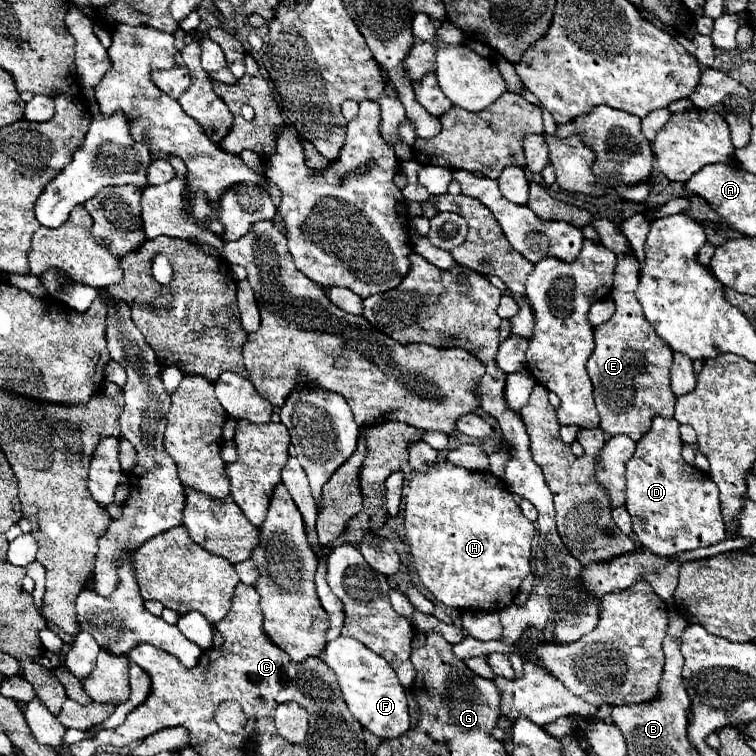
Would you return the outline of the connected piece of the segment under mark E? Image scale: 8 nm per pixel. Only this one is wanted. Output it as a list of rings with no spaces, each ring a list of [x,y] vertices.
[[[630,249],[626,255],[616,255],[612,299],[616,313],[608,323],[594,327],[596,349],[586,363],[588,375],[594,383],[596,409],[600,413],[600,429],[608,435],[628,435],[638,441],[648,429],[656,415],[674,415],[674,393],[670,389],[670,367],[672,349],[650,329],[640,303],[634,297],[638,285],[638,257]]]

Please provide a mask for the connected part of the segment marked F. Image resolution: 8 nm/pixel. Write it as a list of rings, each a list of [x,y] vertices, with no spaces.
[[[338,637],[330,641],[320,655],[338,677],[338,685],[342,689],[344,701],[350,713],[380,739],[392,739],[410,729],[410,713],[406,701],[406,689],[400,685],[394,669],[374,651],[352,637]]]

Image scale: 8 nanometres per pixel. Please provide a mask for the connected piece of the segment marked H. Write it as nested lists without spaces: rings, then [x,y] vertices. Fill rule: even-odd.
[[[448,461],[434,463],[430,471],[416,473],[410,479],[404,501],[404,539],[410,545],[420,581],[440,603],[462,611],[500,611],[512,605],[522,581],[530,575],[534,523],[522,515],[502,479],[488,471],[468,471]]]

